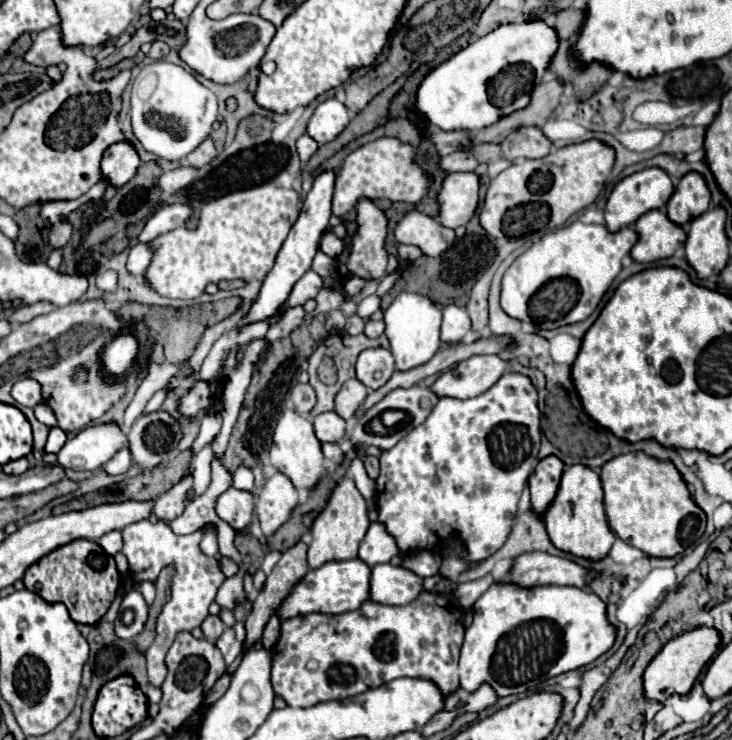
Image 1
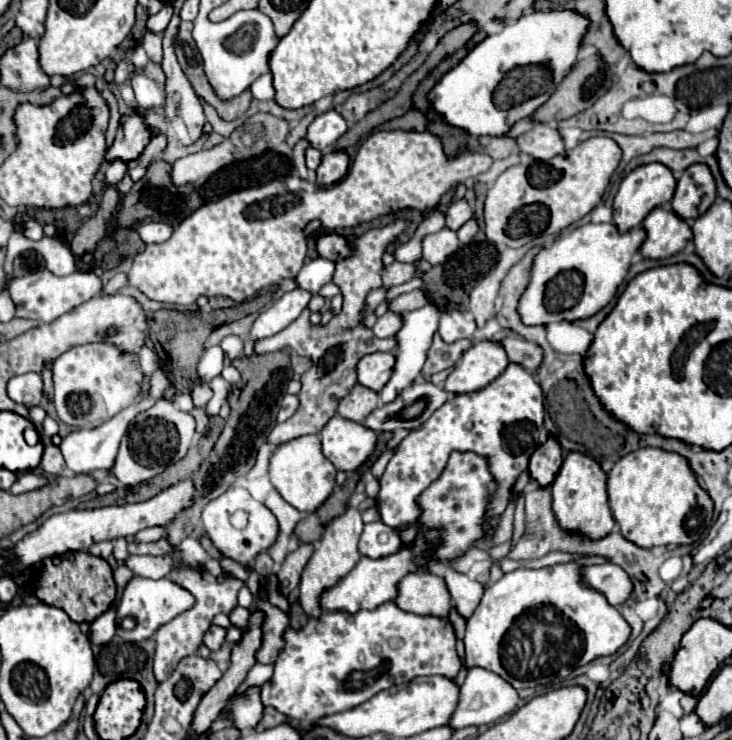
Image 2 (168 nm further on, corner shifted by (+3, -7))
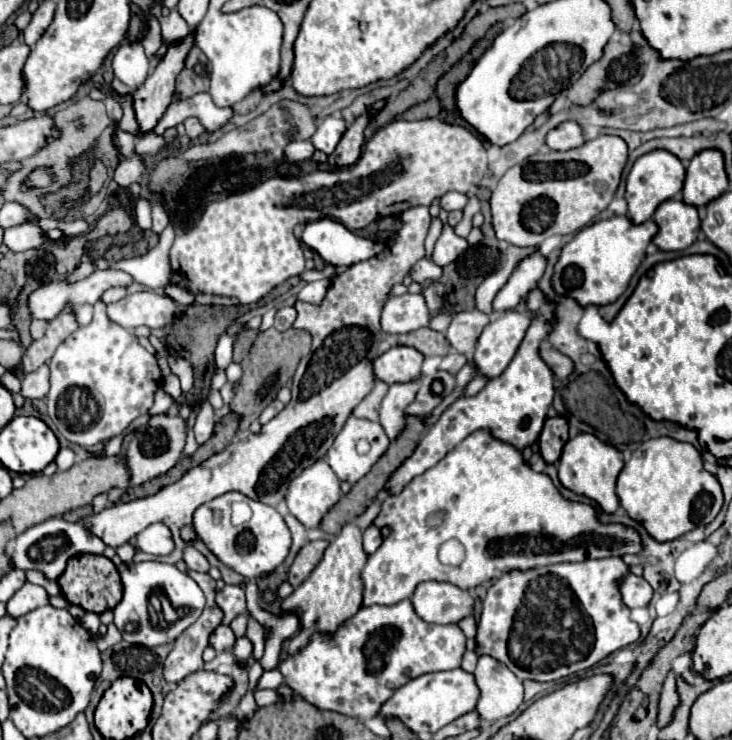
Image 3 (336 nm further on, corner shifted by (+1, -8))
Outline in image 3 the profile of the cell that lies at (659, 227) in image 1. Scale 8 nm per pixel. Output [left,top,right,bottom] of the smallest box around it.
[654,200,700,250]

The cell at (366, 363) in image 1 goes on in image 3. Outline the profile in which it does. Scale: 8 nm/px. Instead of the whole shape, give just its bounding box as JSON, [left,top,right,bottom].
[374,346,424,384]

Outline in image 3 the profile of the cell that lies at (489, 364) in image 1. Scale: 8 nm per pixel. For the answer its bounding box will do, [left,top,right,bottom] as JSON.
[472,310,530,378]

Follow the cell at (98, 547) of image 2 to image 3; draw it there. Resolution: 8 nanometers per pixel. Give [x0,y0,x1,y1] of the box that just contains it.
[12,518,106,580]

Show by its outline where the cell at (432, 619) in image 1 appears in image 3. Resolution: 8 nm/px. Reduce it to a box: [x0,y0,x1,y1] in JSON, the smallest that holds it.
[278,600,466,720]

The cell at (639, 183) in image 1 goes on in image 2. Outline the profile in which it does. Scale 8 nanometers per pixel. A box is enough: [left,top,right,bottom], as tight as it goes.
[612,163,676,233]

